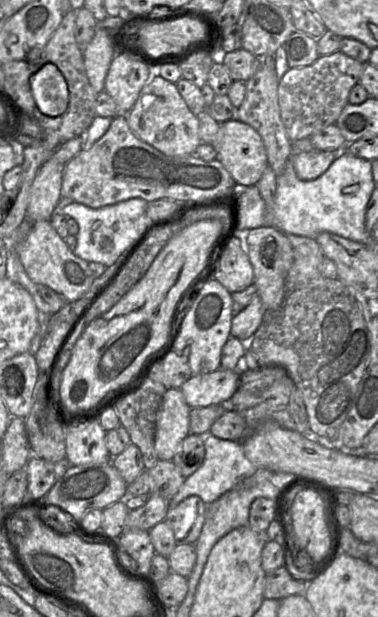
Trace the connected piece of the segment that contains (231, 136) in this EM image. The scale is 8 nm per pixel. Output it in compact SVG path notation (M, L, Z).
M239 120L220 123L218 159L236 184L257 185L268 166L262 138L250 125Z

